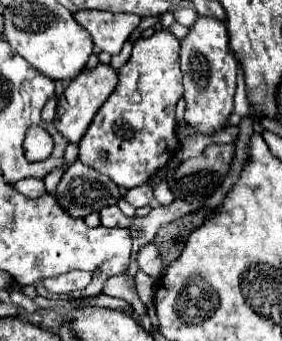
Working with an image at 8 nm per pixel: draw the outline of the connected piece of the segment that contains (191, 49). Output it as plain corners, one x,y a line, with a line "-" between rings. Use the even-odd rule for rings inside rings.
198,16
198,20
190,26
188,34
180,40
180,68
184,76
186,124
194,126
202,136
218,132
226,126
226,120
232,114
232,98
238,74
238,62
228,48
228,32
222,20

